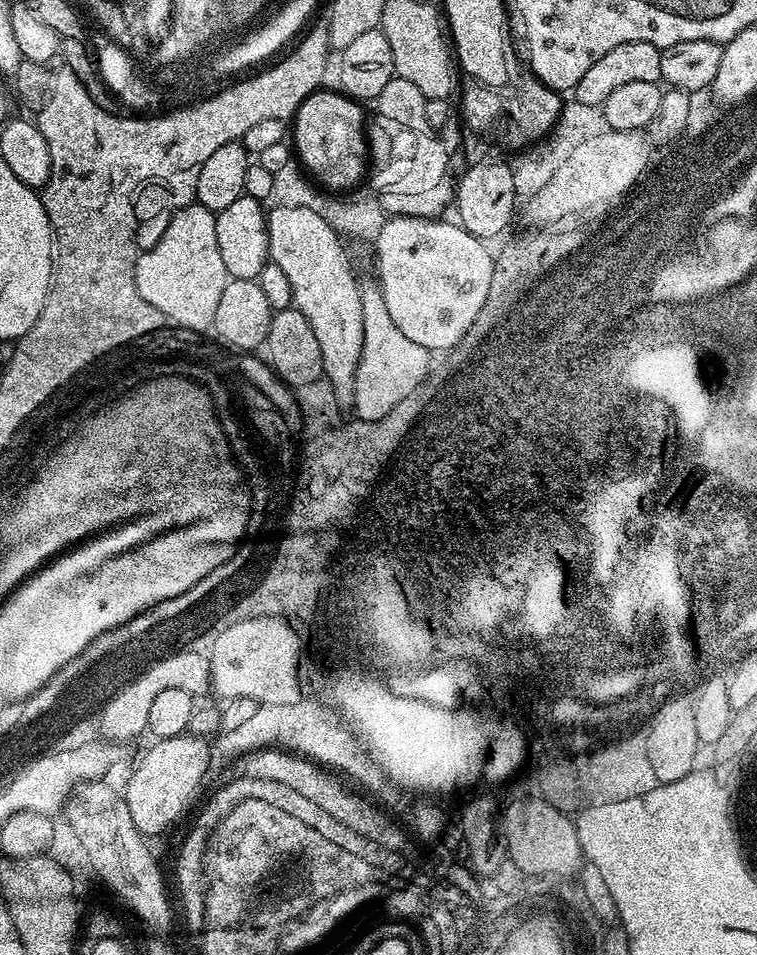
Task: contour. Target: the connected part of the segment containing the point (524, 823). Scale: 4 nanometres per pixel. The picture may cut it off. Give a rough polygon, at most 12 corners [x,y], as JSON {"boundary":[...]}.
{"boundary":[[542,798],[502,812],[528,878],[575,877],[586,860],[573,817]]}

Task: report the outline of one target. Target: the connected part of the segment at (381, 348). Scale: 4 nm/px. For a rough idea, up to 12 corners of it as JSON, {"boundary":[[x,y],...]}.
{"boundary":[[363,295],[354,407],[390,414],[422,382],[428,345]]}

